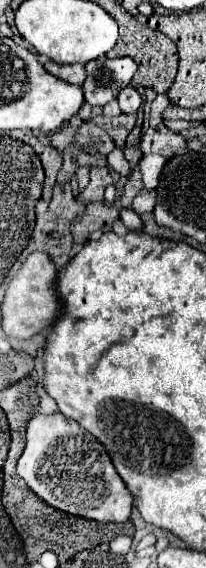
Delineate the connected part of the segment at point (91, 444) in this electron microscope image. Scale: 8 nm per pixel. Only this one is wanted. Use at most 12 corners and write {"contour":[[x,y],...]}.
{"contour":[[34,415],[16,473],[40,499],[100,523],[132,495],[96,437]]}

